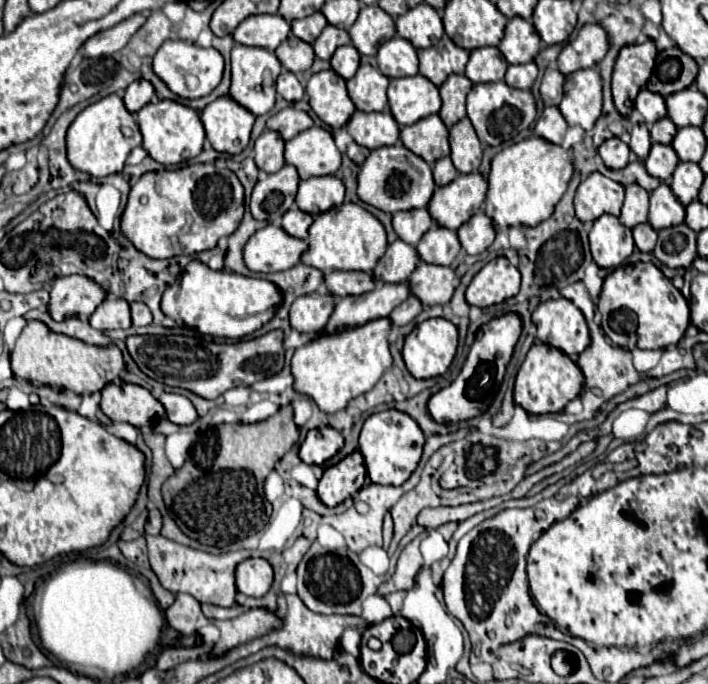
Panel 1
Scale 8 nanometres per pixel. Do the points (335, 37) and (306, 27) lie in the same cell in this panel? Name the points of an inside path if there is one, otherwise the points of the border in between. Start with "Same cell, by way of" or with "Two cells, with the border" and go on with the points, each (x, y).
Two cells, with the border (312, 44), (321, 35), (323, 28), (325, 28), (325, 26), (327, 26), (328, 23)

